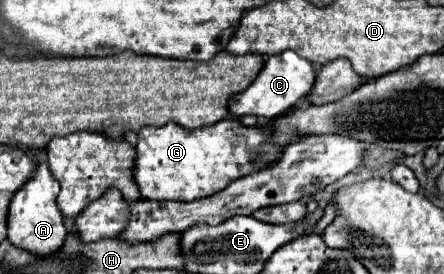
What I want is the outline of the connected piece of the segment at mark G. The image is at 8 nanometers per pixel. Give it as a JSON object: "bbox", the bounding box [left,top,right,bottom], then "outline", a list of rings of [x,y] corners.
{"bbox":[132,119,282,201],"outline":[[[222,119],[216,125],[202,129],[184,129],[176,123],[164,127],[142,127],[138,131],[136,159],[132,167],[132,179],[140,189],[144,199],[176,199],[176,201],[194,201],[222,191],[230,181],[250,175],[266,165],[278,161],[282,151],[272,145],[270,131],[266,127],[244,127],[238,119]]]}

